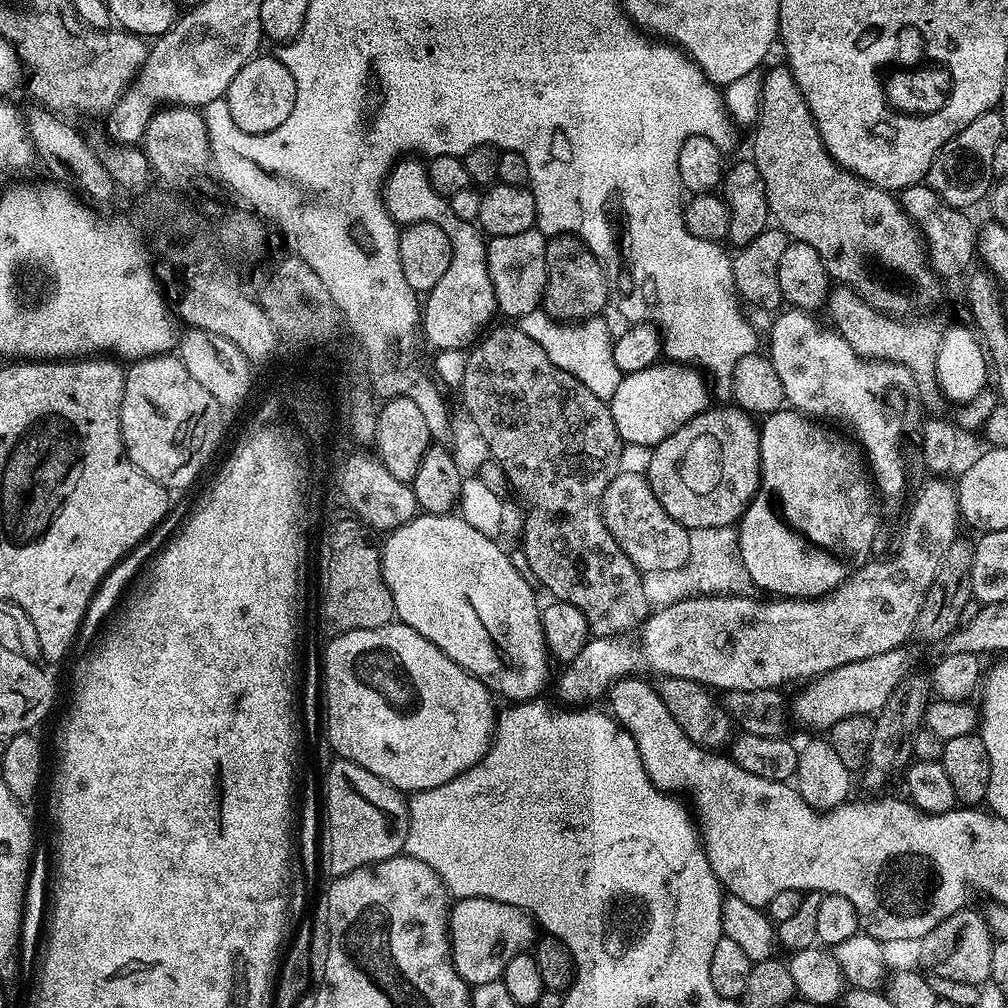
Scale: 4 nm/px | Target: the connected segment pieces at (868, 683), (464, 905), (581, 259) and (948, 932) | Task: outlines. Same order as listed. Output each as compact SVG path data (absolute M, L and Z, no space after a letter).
M907 647L886 650L886 654L874 654L874 658L862 658L858 662L850 662L846 666L838 666L826 674L815 677L811 682L803 685L804 689L797 694L796 701L793 704L791 701L791 715L792 712L796 715L798 723L805 724L808 728L821 728L821 730L832 728L838 722L842 722L842 718L872 716L879 712L882 706L886 706L886 698L890 698L894 686L898 686L898 682L902 682L909 673L908 651Z
M481 896L457 899L448 913L448 939L452 942L452 961L458 974L470 986L501 979L510 958L529 951L538 928L523 908Z
M561 234L547 237L546 246L546 286L544 287L543 311L564 321L582 321L588 317L603 313L604 307L610 304L610 289L608 287L608 273L604 271L600 259L585 246L579 236Z
M965 906L958 909L954 914L950 914L950 918L938 922L938 926L934 926L934 930L930 930L930 934L926 934L919 940L918 948L920 948L921 964L919 964L919 967L932 978L946 978L950 982L966 982L980 986L983 985L984 979L987 981L991 977L993 947L994 937L983 915L977 909L975 912L971 906Z

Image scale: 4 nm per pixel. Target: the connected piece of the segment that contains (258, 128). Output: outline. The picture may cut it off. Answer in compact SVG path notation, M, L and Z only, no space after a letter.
M257 54L248 60L238 74L234 75L227 90L226 99L230 118L234 118L234 126L238 130L246 130L246 134L266 134L282 122L286 122L290 110L294 110L296 87L290 70L286 70L283 59Z

